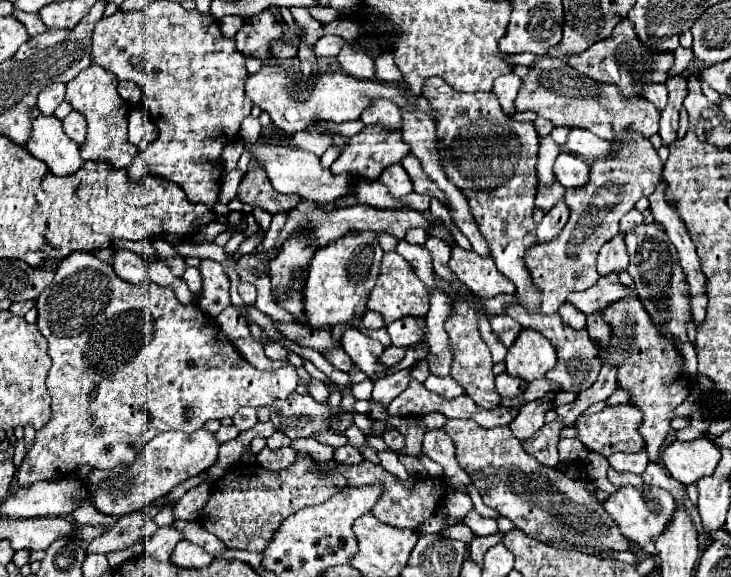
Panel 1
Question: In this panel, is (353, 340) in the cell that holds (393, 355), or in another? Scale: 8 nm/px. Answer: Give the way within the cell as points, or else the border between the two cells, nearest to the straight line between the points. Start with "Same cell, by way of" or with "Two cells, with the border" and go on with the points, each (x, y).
Two cells, with the border (386, 349), (383, 351), (383, 354), (379, 357), (378, 362), (384, 368), (387, 368), (389, 370)

